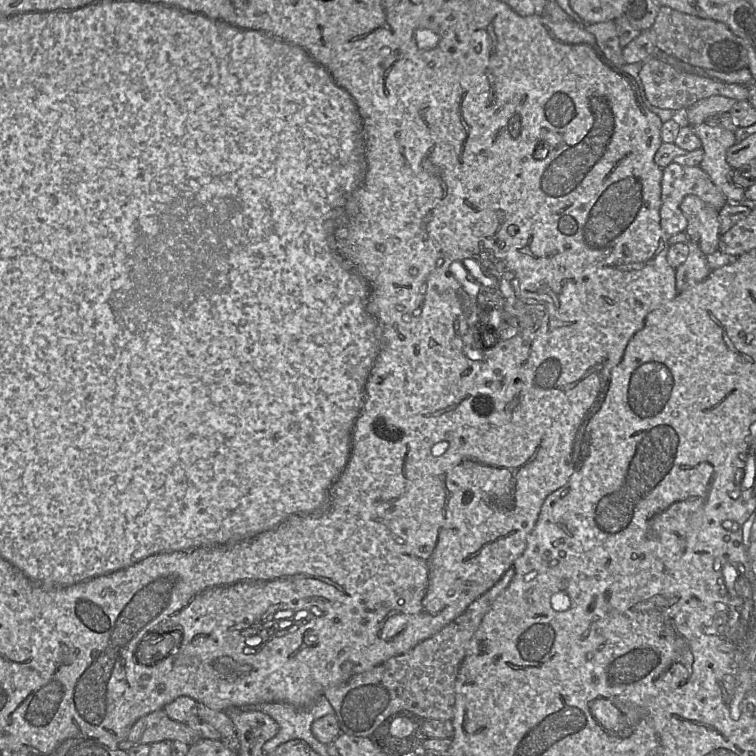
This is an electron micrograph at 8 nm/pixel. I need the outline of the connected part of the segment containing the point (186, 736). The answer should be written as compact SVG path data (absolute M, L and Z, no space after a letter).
M159 709L135 722L128 734L127 743L141 745L178 740L190 746L200 739L201 736L186 723L172 720L163 709Z

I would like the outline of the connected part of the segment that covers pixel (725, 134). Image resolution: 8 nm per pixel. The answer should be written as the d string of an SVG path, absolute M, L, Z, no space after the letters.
M706 122L693 126L693 130L701 139L704 151L700 167L709 175L728 202L746 202L745 189L734 183L734 169L726 159L728 149L737 143L735 134Z

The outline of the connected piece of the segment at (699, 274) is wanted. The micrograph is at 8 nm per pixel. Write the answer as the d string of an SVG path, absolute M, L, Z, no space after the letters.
M689 240L689 254L684 263L676 268L676 287L678 294L704 281L711 272L706 256L699 246Z

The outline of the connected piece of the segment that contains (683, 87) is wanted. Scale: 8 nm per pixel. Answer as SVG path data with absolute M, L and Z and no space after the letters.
M651 57L643 63L639 76L643 92L651 105L676 112L683 112L697 101L714 95L726 96L737 101L747 100L749 97L747 86L728 84L710 77L684 72L657 57Z

